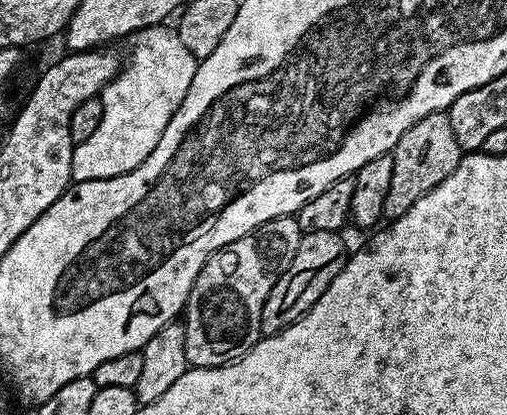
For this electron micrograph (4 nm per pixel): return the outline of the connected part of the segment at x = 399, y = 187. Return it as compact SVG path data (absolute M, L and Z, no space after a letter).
M438 110L413 124L401 140L397 140L393 156L393 177L389 183L389 193L385 195L385 208L383 209L384 219L390 220L405 216L425 192L437 188L453 168L457 168L461 151L457 144L457 136L453 136L453 124L446 112Z

